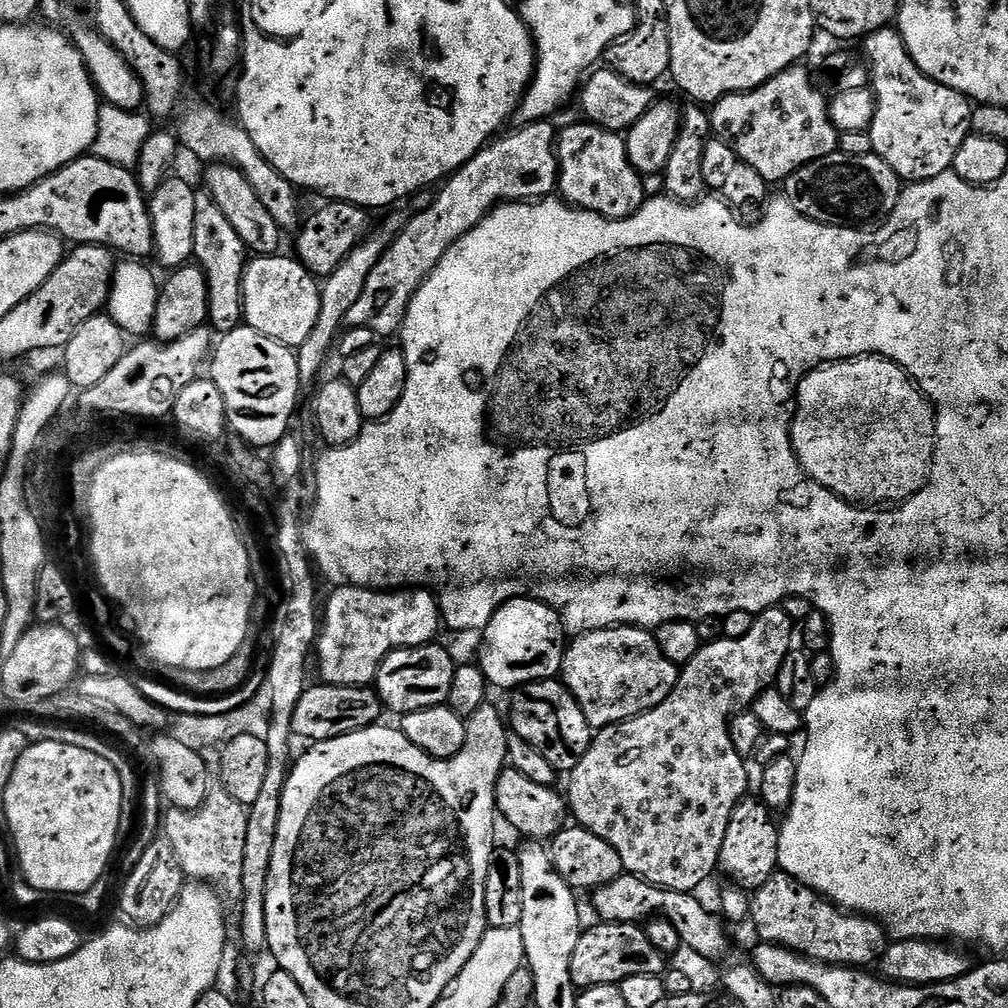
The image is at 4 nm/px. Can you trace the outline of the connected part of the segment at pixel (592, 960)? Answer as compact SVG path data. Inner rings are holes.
M596 922L593 928L585 927L580 933L578 946L574 946L574 954L570 958L570 978L580 990L603 984L619 986L626 978L634 978L638 974L661 975L666 968L664 964L666 958L654 948L650 938L646 938L639 923Z

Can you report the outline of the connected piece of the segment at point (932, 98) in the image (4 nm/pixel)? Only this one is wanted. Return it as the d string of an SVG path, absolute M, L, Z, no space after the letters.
M895 27L863 37L862 51L872 70L870 91L876 98L870 129L873 153L884 159L904 182L917 184L949 171L958 146L972 132L973 101L922 74Z

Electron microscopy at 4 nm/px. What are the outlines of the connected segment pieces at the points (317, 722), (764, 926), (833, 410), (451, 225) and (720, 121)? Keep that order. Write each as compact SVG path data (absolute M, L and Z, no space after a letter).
M320 682L317 688L308 686L302 694L297 709L294 710L292 730L297 737L301 736L302 739L308 740L307 742L329 740L373 727L379 721L376 719L379 718L380 712L382 713L382 705L375 687L351 688Z
M787 874L771 876L762 887L751 893L750 924L756 927L763 943L781 944L812 960L850 968L863 969L875 965L890 943L890 937L879 920L849 914Z
M877 355L858 356L855 360L833 360L821 364L813 372L807 372L796 388L796 399L792 413L792 448L796 452L796 461L802 466L802 470L809 480L818 482L826 490L842 497L849 504L899 506L914 494L921 492L928 482L929 474L932 473L932 459L936 449L936 409L932 407L932 401L920 391L915 380L908 375L908 371L894 363L893 360L886 360Z
M538 120L535 124L517 127L517 132L493 139L477 156L470 158L470 162L452 173L439 189L441 192L434 196L427 208L419 209L416 217L405 223L386 254L382 254L378 266L370 270L366 290L362 290L362 298L350 306L345 325L348 328L369 328L380 338L395 337L404 326L414 294L426 282L434 266L442 262L442 254L446 254L458 238L474 230L474 226L478 226L478 222L482 222L497 204L535 202L551 197L558 188L560 162L556 159L558 132L550 125L548 120Z
M793 66L754 90L723 96L721 100L711 105L710 119L713 133L734 150L738 160L758 170L758 174L762 174L764 180L782 182L802 166L818 158L826 158L839 149L840 133L836 131L834 122L830 118L828 106L829 101L814 83L813 73L807 72L804 66Z

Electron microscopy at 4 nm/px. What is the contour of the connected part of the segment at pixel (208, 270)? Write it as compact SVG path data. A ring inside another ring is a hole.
M207 190L197 191L194 202L194 250L195 263L206 274L208 287L208 319L217 333L223 334L241 327L244 318L244 271L248 268L248 247L238 238L234 226L222 214L218 202Z

